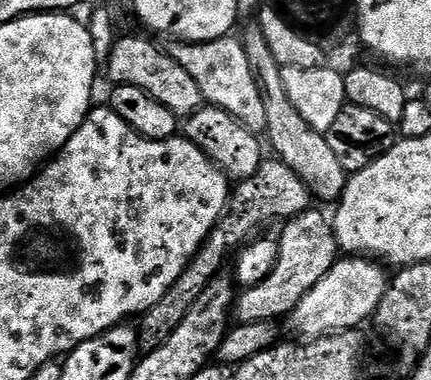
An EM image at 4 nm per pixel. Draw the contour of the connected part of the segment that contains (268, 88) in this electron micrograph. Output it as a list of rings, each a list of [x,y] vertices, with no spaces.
[[[260,27],[246,29],[244,36],[242,35],[242,43],[246,50],[246,59],[250,62],[250,70],[254,70],[254,78],[258,82],[258,94],[262,94],[262,106],[266,110],[264,132],[266,140],[268,136],[273,150],[276,151],[273,152],[275,159],[290,166],[290,170],[294,170],[294,174],[302,178],[302,182],[317,201],[339,201],[344,187],[348,185],[350,174],[342,166],[342,162],[338,162],[334,150],[330,150],[327,135],[316,132],[314,126],[310,126],[310,122],[306,122],[306,118],[302,118],[298,110],[294,110],[290,98],[286,98],[286,86],[282,86],[282,68],[270,51],[266,38],[262,38]]]

